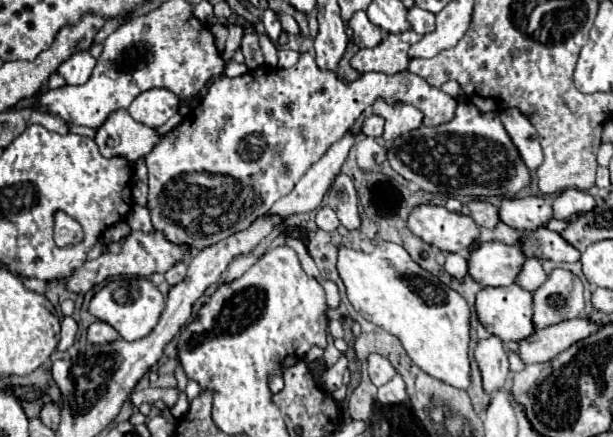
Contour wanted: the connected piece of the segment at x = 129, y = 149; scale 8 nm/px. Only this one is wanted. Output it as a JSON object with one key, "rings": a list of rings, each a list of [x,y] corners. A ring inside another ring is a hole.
{"rings":[[[116,111],[96,133],[96,145],[104,157],[124,157],[130,165],[130,171],[136,169],[136,163],[158,145],[162,135],[134,121],[128,111]]]}

